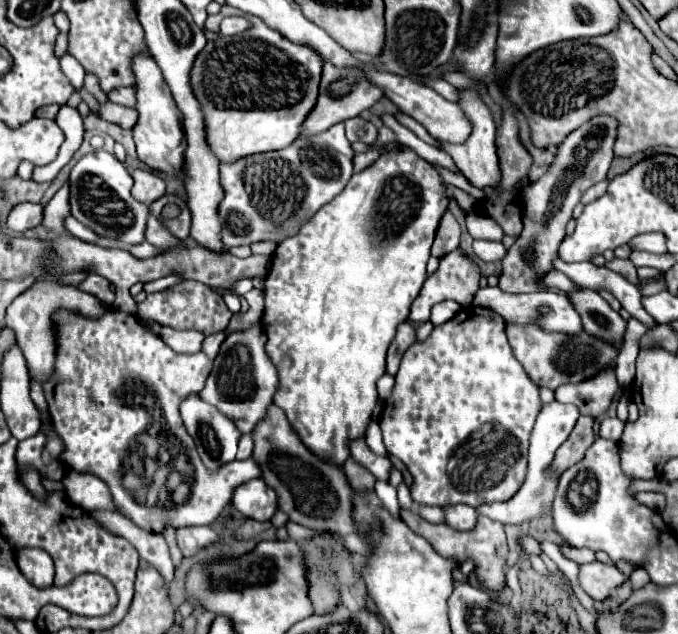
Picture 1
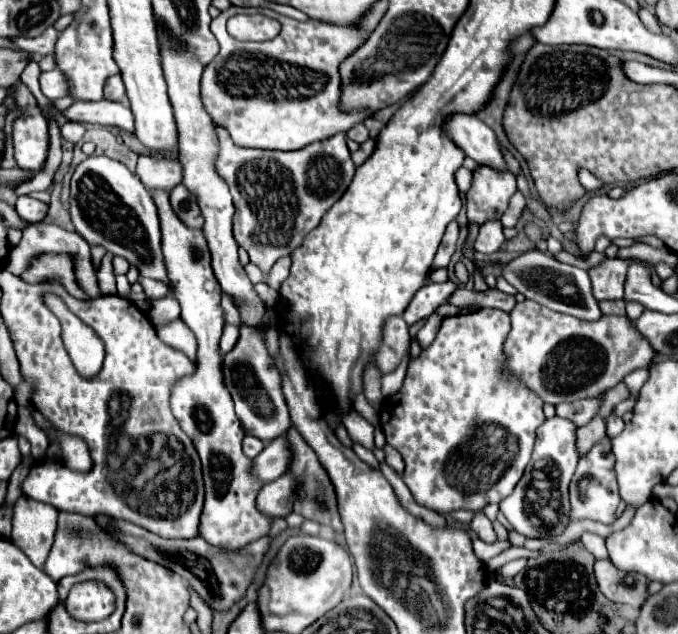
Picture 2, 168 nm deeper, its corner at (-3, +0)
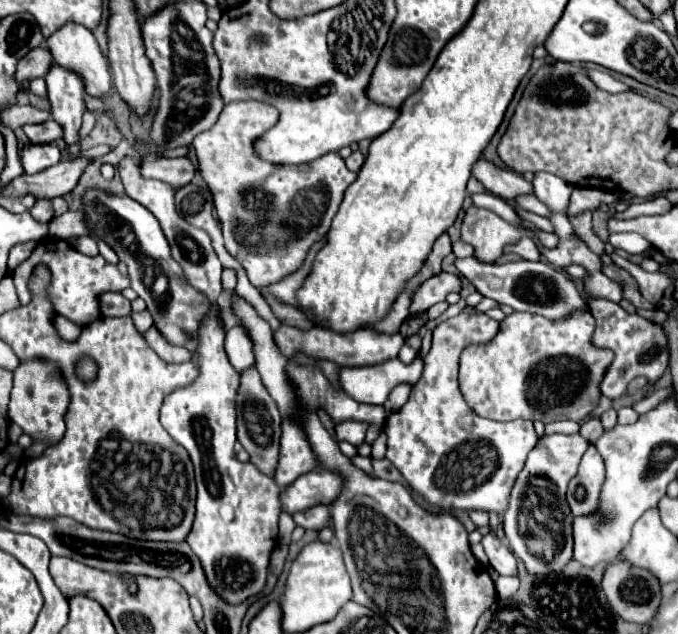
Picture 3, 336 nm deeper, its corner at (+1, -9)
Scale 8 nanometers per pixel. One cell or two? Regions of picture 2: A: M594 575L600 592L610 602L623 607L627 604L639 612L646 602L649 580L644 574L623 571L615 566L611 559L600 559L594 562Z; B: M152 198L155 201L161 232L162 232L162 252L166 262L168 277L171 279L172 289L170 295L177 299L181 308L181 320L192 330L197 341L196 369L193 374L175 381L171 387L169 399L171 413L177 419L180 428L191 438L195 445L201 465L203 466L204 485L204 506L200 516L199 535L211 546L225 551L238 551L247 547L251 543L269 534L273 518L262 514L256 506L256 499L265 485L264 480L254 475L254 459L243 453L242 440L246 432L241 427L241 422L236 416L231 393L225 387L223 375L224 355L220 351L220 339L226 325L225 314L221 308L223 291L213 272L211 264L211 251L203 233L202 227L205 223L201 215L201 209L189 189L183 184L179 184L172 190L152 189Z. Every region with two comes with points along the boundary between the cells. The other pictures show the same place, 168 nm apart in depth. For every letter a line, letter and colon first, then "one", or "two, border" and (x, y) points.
A: one
B: two, border (170, 191), (169, 202), (174, 213), (187, 225), (201, 229)

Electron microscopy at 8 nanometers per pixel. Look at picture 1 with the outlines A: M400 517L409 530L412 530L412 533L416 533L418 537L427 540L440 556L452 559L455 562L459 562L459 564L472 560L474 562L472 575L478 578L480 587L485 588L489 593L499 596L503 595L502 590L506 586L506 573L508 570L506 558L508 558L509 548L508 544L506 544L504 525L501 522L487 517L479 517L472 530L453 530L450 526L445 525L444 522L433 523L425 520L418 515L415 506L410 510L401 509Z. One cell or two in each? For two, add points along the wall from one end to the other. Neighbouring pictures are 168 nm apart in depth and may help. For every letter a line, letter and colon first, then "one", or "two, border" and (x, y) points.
A: one

